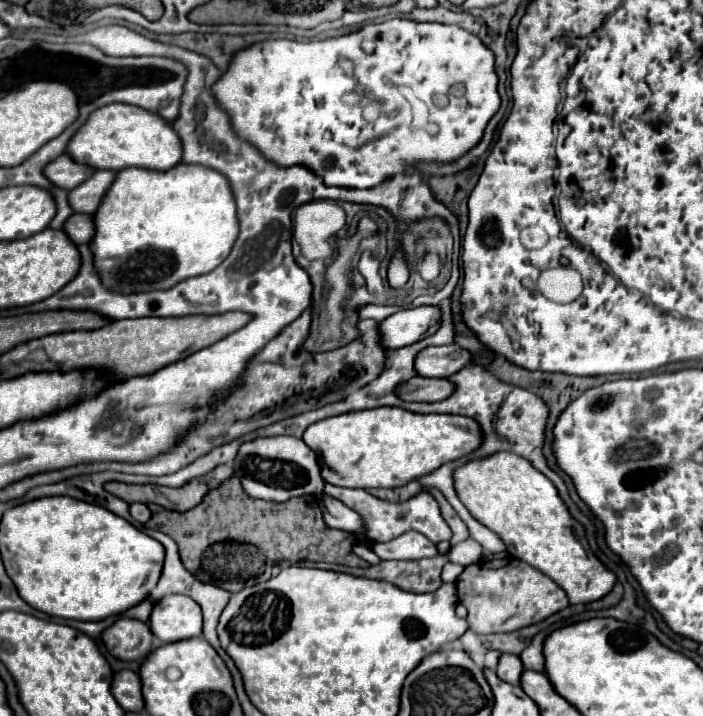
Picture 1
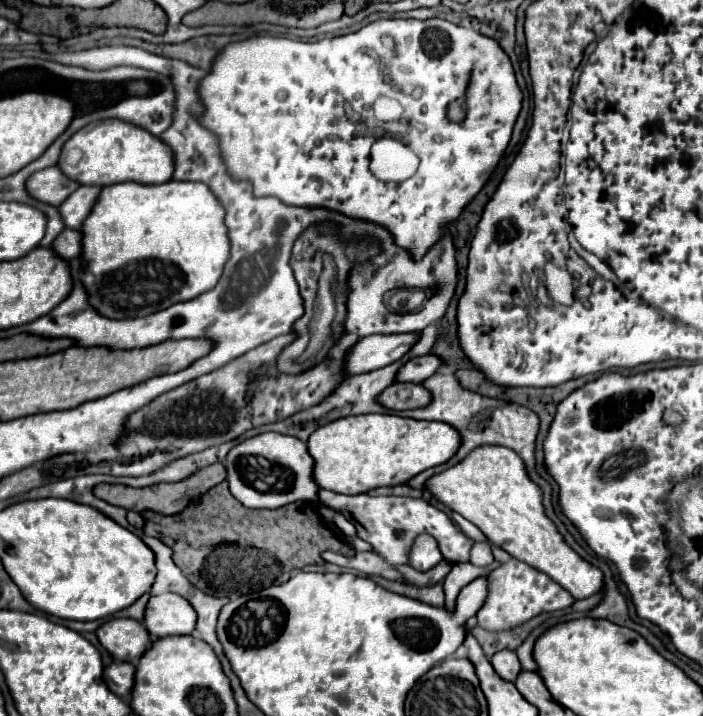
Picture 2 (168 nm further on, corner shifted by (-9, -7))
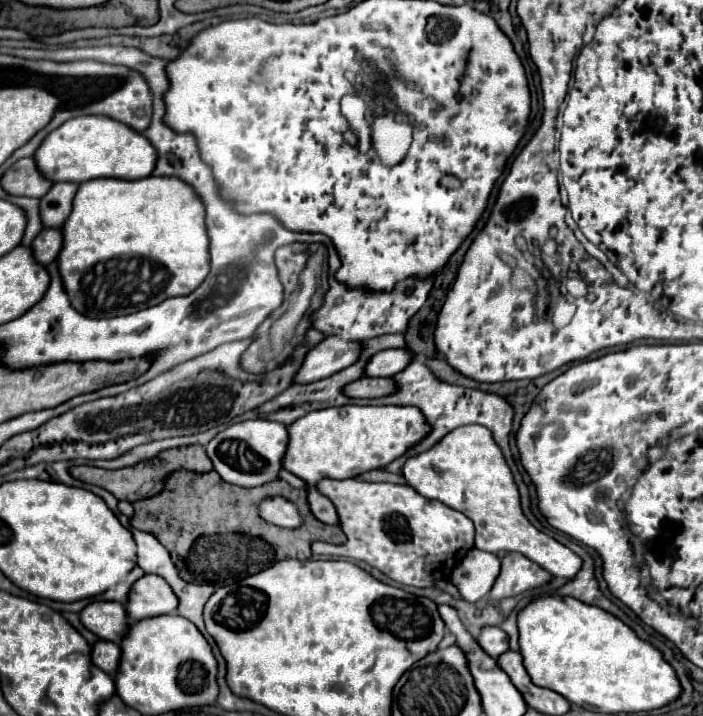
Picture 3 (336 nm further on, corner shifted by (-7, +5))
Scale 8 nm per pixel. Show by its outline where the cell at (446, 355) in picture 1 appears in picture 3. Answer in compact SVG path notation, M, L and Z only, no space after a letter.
M397 348L397 350L383 350L377 352L367 368L365 368L365 376L373 376L373 378L391 378L397 372L403 372L403 368L407 368L407 364L411 362L413 352L409 348Z

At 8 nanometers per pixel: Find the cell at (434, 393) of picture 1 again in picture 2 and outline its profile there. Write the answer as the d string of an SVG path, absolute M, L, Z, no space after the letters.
M391 384L377 396L377 402L389 410L413 410L429 404L431 396L421 384Z

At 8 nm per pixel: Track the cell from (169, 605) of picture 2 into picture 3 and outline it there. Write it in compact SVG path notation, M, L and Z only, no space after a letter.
M143 576L139 578L131 592L129 592L129 620L145 620L153 616L163 616L163 614L173 614L177 608L179 598L175 592L171 592L171 586L159 578L159 576Z

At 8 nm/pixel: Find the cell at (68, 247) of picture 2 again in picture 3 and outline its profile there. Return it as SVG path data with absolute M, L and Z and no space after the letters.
M43 228L41 232L39 232L39 236L33 240L33 252L35 252L35 258L41 262L41 264L51 264L57 256L59 256L59 252L61 252L61 248L63 248L63 232L61 232L61 228Z

